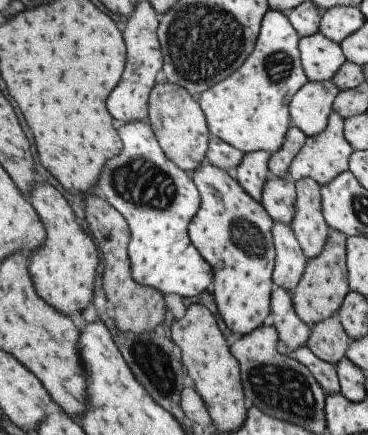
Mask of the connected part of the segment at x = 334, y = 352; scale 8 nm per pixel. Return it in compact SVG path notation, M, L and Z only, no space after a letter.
M334 314L312 325L307 345L318 358L336 365L345 357L351 341L352 338L345 331L339 317Z

